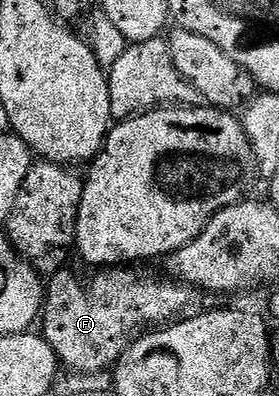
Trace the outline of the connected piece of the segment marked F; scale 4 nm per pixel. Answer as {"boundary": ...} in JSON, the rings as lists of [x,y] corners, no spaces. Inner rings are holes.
{"boundary":[[[112,266],[97,271],[100,273],[88,281],[79,280],[69,270],[47,277],[42,335],[63,367],[65,364],[72,372],[109,371],[142,330],[167,325],[185,315],[189,292],[185,285],[163,275],[147,276],[136,270],[132,266]]]}

